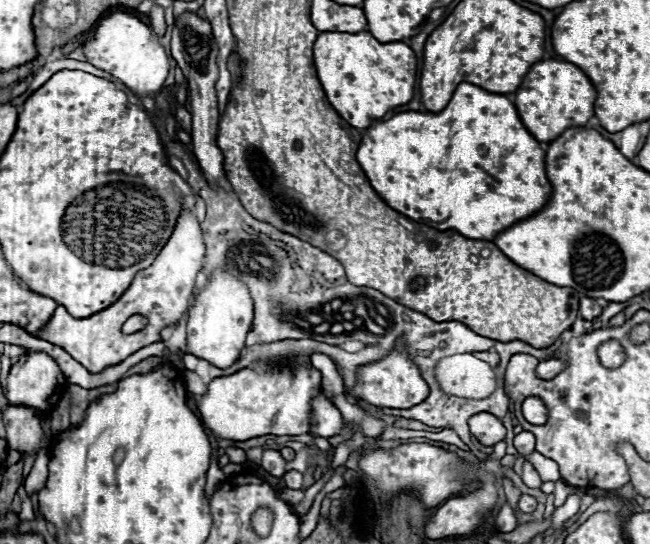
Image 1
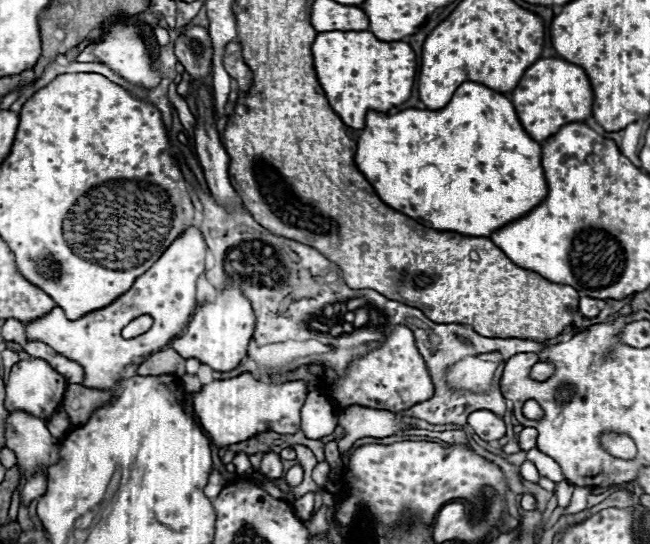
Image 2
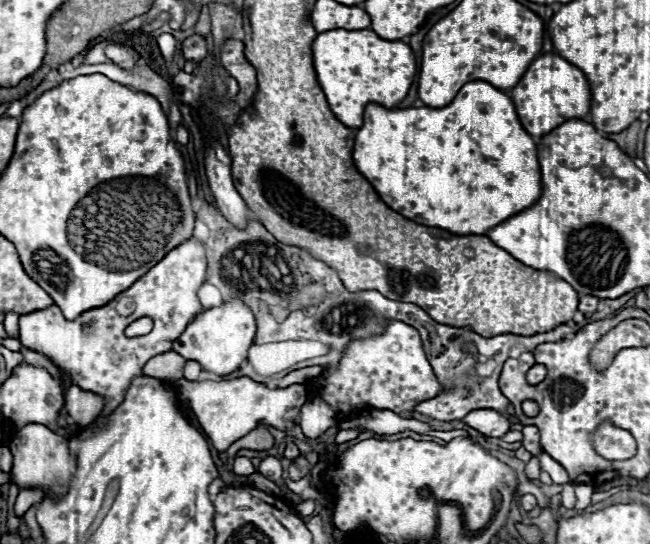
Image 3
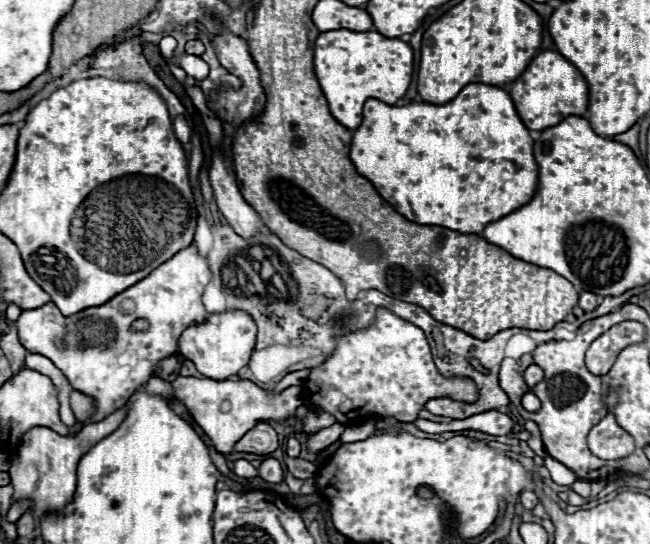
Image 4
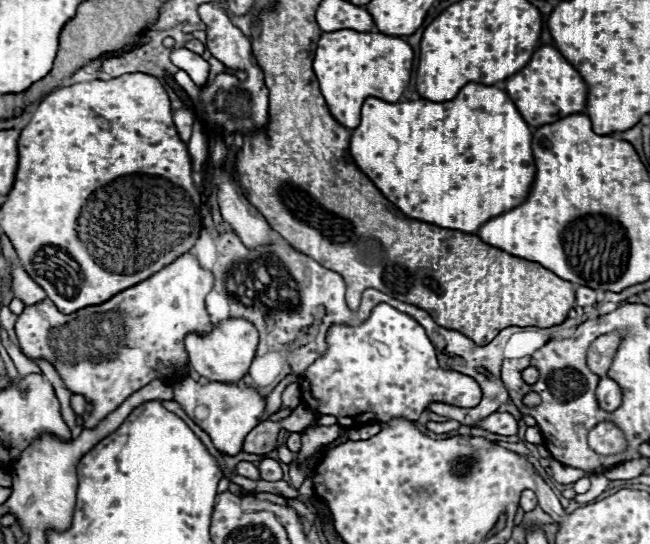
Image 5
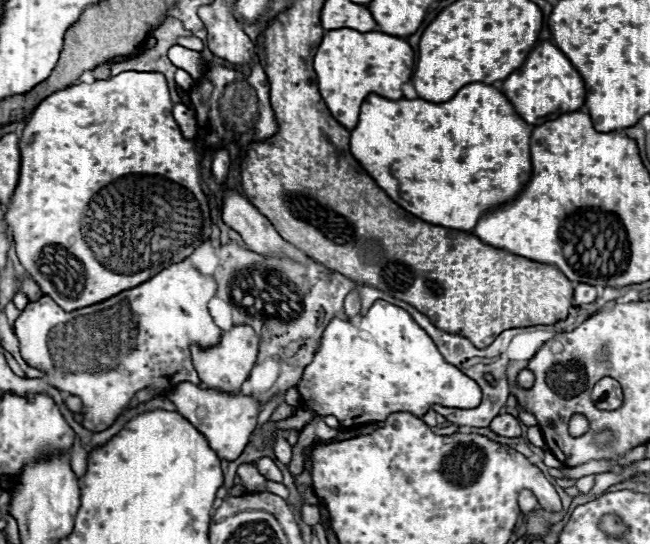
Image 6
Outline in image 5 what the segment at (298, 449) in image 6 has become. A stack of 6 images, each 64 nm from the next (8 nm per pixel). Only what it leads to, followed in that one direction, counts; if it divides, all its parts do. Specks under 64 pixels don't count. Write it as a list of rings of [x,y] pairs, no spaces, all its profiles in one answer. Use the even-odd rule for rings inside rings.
[[[308,426],[302,432],[302,448],[296,452],[294,462],[302,464],[308,456],[312,456],[314,452],[318,452],[324,444],[334,442],[340,436],[340,426]]]

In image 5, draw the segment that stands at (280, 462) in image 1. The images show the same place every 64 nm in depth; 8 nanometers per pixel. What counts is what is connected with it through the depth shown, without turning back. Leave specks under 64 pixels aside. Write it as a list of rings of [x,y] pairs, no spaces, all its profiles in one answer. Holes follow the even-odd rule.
[[[264,458],[264,460],[260,462],[258,470],[262,480],[276,482],[283,479],[283,472],[282,468],[280,468],[280,464],[278,464],[276,460],[272,460],[272,458]]]

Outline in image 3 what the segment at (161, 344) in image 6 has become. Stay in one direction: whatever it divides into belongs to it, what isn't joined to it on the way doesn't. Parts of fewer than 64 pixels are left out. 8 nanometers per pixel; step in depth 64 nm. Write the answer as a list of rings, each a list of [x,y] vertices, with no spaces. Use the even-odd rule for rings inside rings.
[[[196,238],[186,240],[182,246],[174,248],[164,260],[160,260],[154,268],[150,268],[142,278],[138,278],[138,282],[134,282],[128,290],[118,294],[106,306],[82,312],[76,320],[66,320],[60,308],[54,304],[44,310],[22,314],[18,338],[22,346],[46,354],[62,370],[70,372],[76,386],[102,396],[102,416],[112,414],[124,402],[126,390],[132,384],[132,380],[144,376],[142,370],[146,362],[158,354],[170,352],[174,340],[182,334],[182,330],[198,314],[204,312],[198,300],[198,290],[204,282],[208,282],[206,252],[206,242],[200,242]],[[140,316],[148,316],[154,320],[152,332],[138,338],[126,338],[124,328]]]

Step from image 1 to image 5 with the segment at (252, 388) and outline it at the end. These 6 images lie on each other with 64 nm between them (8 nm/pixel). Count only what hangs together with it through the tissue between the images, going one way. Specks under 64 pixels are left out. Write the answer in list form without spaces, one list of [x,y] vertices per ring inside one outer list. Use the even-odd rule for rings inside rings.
[[[182,378],[174,386],[174,400],[182,406],[182,410],[194,420],[200,430],[204,430],[216,450],[224,456],[236,456],[242,452],[244,438],[250,430],[258,426],[258,420],[264,412],[264,398],[256,394],[252,388],[240,388],[238,384],[220,384],[220,382],[196,382],[192,378]],[[290,384],[282,394],[282,408],[296,408],[300,404],[300,388],[298,384]]]

